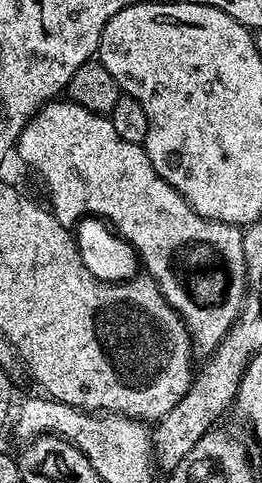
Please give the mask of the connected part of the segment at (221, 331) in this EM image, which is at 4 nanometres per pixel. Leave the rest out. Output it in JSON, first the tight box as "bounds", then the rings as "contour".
{"bounds":[16,101,246,353],"contour":[[[51,101],[26,122],[18,137],[16,155],[22,158],[24,166],[31,167],[42,178],[50,194],[48,207],[56,221],[73,228],[83,217],[95,216],[109,224],[135,248],[145,274],[154,280],[160,293],[174,306],[174,312],[186,322],[193,346],[199,352],[209,353],[220,345],[230,328],[232,309],[242,306],[244,287],[241,282],[234,283],[234,275],[246,274],[243,228],[197,215],[183,195],[154,172],[145,146],[120,141],[107,116],[69,101]]]}

